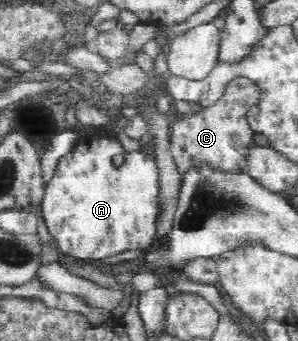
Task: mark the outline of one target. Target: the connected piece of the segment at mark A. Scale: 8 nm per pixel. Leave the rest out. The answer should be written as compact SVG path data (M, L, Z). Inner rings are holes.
M100 135L80 136L73 151L59 160L53 177L45 185L45 195L41 204L42 216L59 254L78 262L94 262L122 252L136 252L136 250L147 252L153 248L156 244L156 225L154 225L156 222L156 196L158 196L158 175L151 154L146 151L142 151L142 153L128 152L116 139Z

